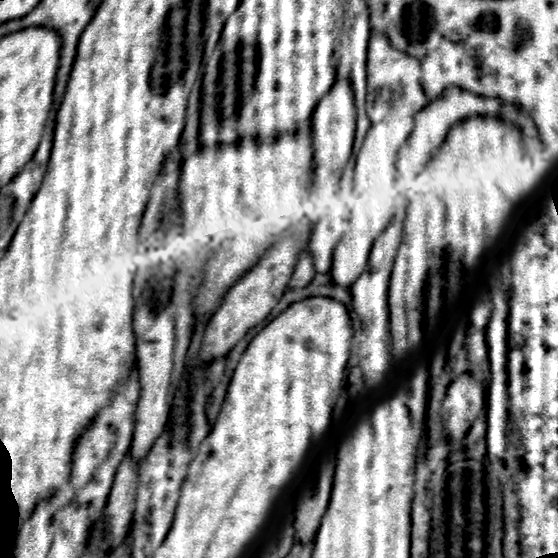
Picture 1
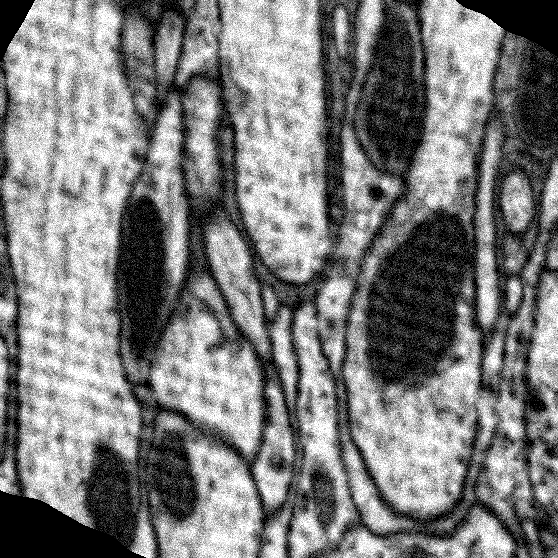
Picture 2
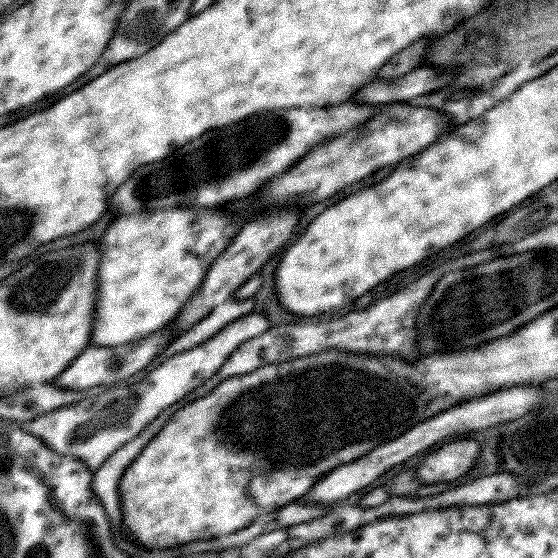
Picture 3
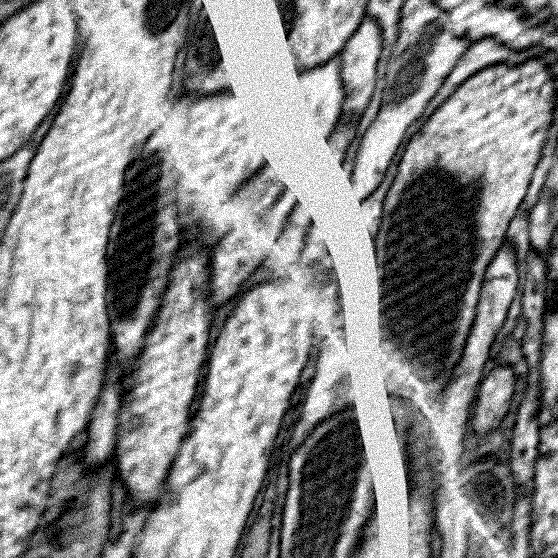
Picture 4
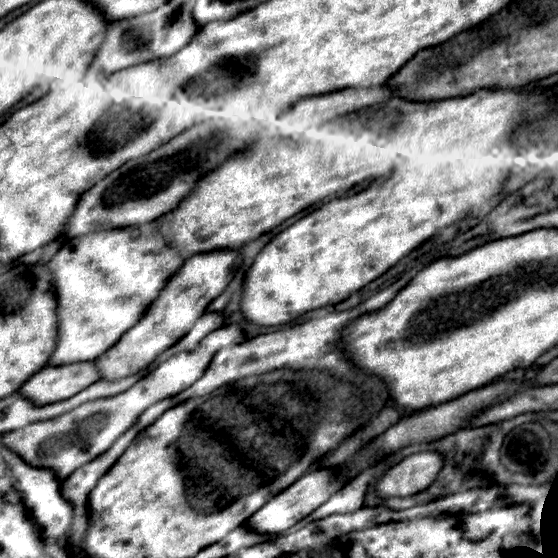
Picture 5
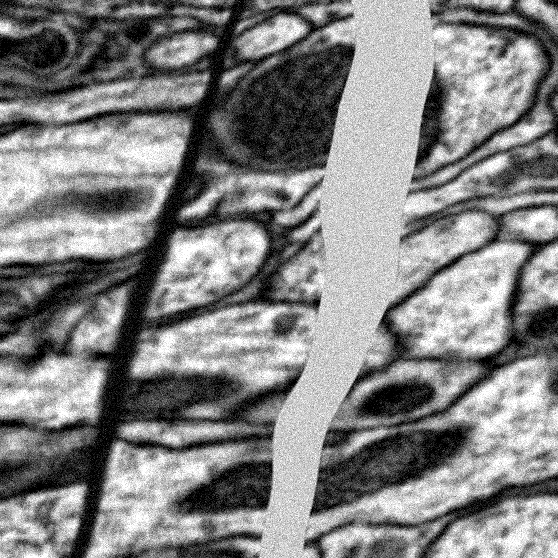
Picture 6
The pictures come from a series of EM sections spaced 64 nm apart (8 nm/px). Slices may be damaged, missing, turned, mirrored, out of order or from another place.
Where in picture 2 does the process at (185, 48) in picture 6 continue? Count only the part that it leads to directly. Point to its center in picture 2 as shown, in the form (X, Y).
(516, 197)

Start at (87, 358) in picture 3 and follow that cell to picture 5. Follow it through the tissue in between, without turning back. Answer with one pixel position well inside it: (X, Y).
(54, 382)

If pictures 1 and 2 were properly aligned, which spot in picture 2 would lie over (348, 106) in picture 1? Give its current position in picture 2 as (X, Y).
(280, 477)

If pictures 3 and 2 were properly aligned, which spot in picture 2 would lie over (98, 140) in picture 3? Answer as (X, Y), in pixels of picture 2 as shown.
(72, 376)

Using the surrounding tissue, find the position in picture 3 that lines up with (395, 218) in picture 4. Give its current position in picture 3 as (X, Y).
(247, 392)

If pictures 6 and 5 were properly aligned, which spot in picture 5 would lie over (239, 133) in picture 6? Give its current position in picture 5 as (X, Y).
(293, 410)

